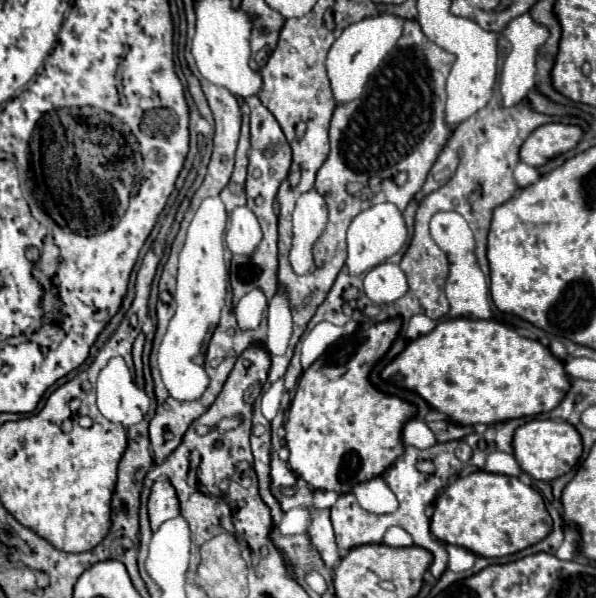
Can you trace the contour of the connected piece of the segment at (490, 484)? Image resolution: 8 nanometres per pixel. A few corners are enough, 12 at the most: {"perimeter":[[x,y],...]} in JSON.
{"perimeter":[[454,477],[430,531],[478,557],[542,541],[552,519],[518,477]]}

